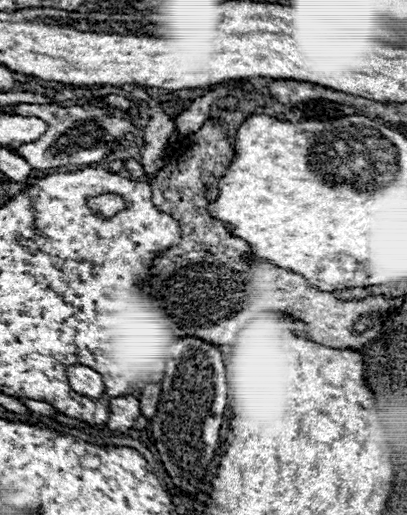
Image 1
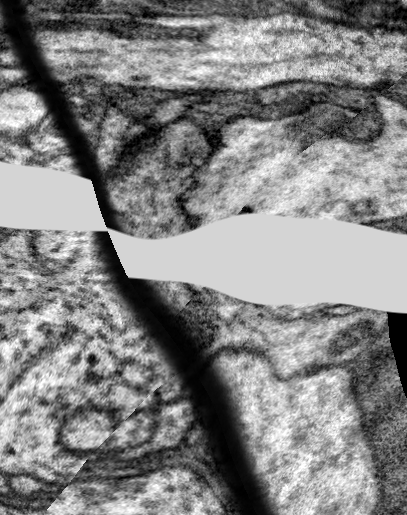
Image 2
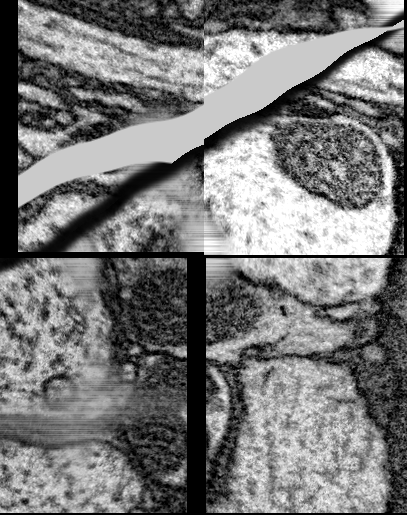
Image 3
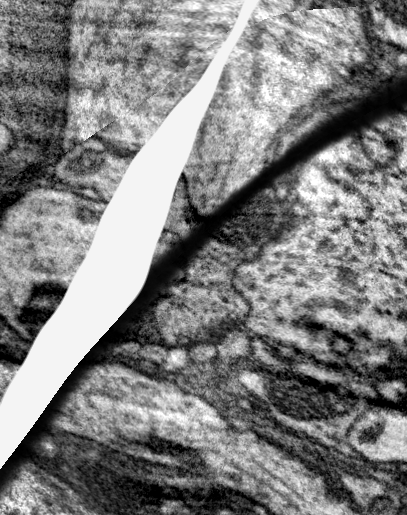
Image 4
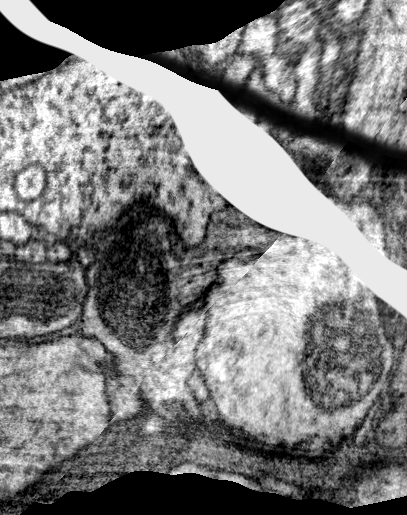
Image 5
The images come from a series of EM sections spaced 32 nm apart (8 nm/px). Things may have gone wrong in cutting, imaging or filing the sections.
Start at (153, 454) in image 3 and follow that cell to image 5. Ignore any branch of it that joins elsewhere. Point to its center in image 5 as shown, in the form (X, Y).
(15, 304)

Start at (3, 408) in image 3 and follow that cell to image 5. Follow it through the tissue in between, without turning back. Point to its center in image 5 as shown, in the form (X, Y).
(107, 135)

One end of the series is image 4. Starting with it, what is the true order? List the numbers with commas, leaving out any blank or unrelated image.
4, 2, 1, 5, 3

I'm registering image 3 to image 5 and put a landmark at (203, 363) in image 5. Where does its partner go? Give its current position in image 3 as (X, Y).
(324, 299)

